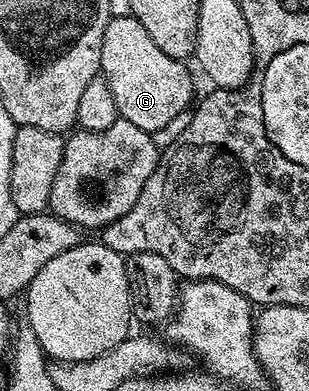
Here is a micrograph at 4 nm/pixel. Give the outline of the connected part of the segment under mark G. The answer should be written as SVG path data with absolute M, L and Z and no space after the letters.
M131 16L108 19L102 36L100 74L114 96L120 117L130 124L149 132L161 130L174 116L185 113L193 105L192 74L184 65L181 59L166 56L150 40L150 32L142 28L138 19Z

